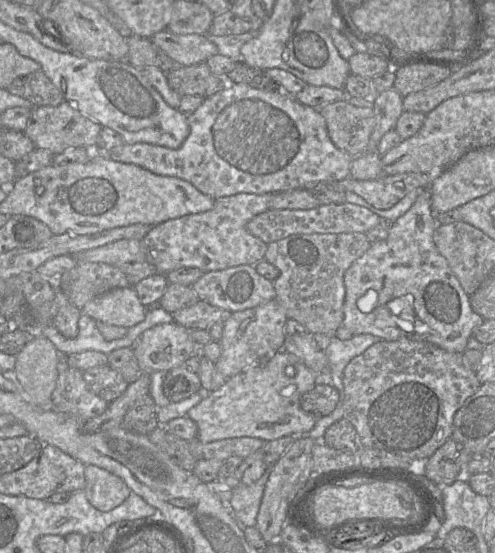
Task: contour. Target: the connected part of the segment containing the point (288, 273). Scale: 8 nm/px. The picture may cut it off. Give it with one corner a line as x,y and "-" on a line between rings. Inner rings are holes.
365,233
294,234
268,244
264,259
279,270
278,277
273,281
275,300
284,309
287,318
296,320
310,333
334,336
336,330
342,326
344,318
344,274
370,245

